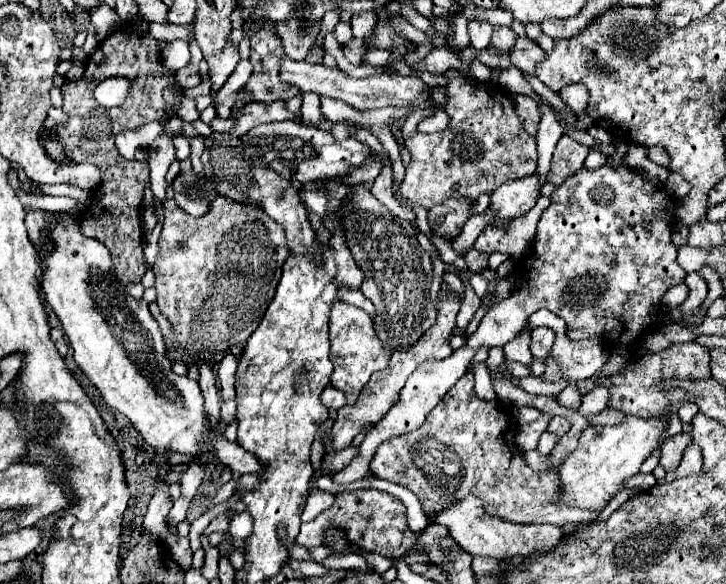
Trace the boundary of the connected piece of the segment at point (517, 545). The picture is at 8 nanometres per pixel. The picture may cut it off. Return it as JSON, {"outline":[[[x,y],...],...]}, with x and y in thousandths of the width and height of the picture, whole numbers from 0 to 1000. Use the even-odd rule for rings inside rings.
{"outline":[[[643,846],[638,856],[629,856],[624,863],[618,863],[610,873],[602,873],[596,884],[599,897],[616,901],[624,914],[624,921],[629,925],[629,932],[646,945],[649,952],[676,952],[676,955],[707,955],[707,952],[726,952],[737,942],[756,942],[762,935],[770,932],[775,911],[770,901],[762,897],[745,897],[745,901],[734,901],[734,897],[707,897],[698,894],[687,884],[674,880],[665,870],[665,856],[654,846]]]}

